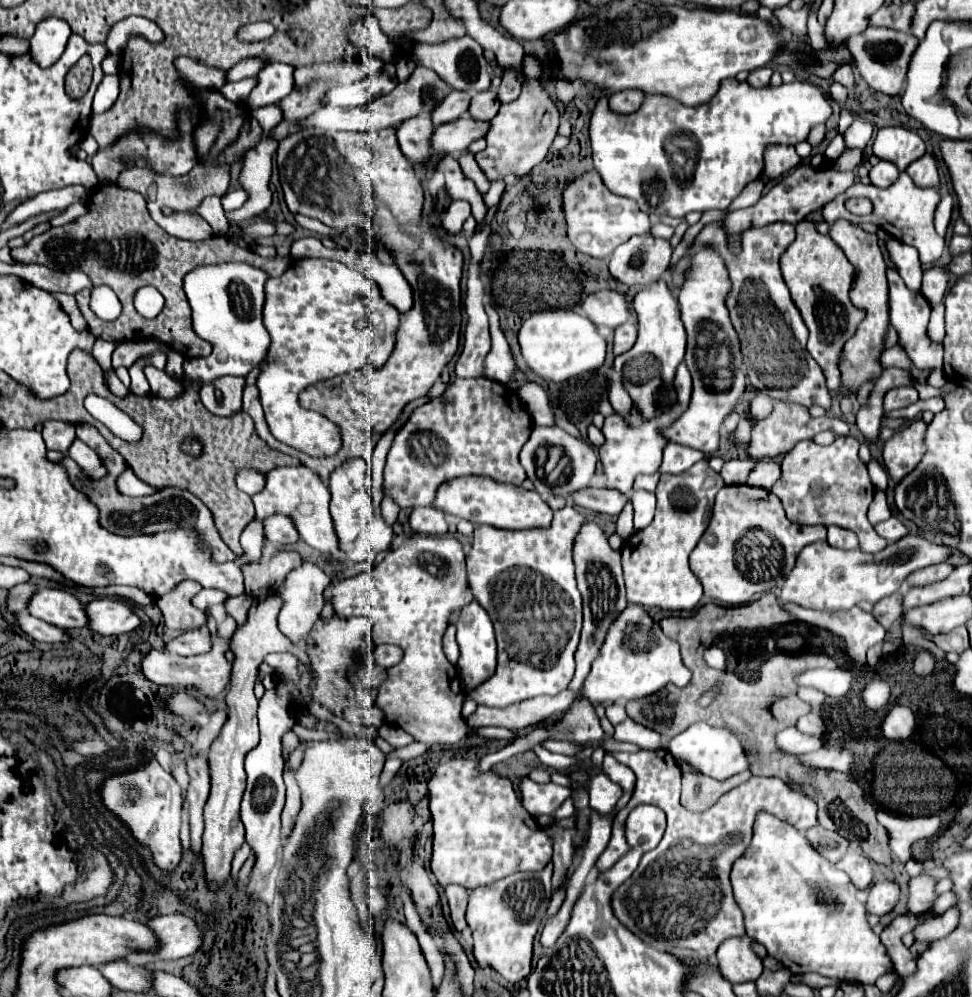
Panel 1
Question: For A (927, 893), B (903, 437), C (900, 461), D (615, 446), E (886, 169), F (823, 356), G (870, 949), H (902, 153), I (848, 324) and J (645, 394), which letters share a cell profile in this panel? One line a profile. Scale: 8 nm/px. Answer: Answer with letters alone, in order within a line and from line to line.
A
B C
D
E
F I
G
H
J

